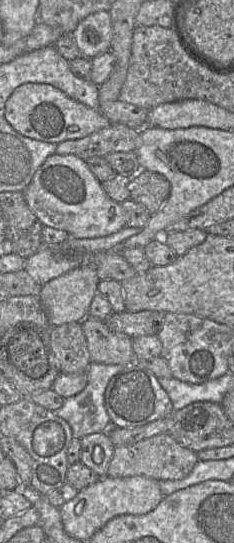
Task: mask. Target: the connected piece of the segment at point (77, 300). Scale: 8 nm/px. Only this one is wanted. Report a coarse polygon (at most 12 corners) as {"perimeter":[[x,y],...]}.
{"perimeter":[[79,266],[41,287],[51,326],[82,322],[99,278]]}

